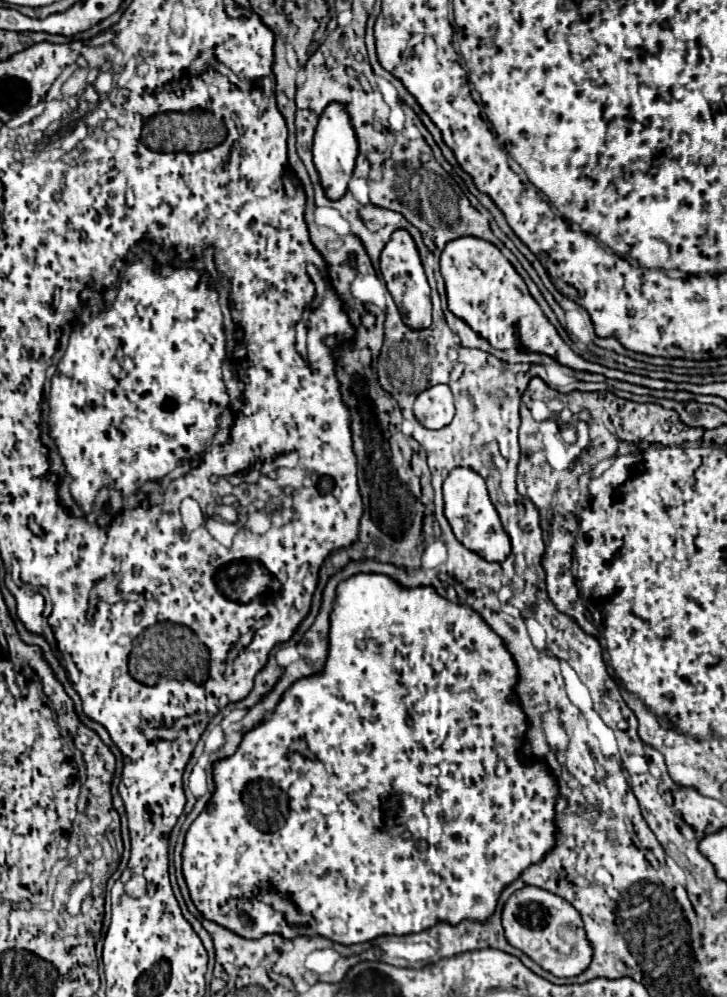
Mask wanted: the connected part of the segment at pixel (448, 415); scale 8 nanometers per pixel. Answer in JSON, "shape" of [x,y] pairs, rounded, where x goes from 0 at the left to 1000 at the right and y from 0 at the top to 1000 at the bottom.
{"shape":[[[600,385],[575,395],[569,403],[575,423],[591,431],[611,429],[624,419],[624,399],[613,385]]]}

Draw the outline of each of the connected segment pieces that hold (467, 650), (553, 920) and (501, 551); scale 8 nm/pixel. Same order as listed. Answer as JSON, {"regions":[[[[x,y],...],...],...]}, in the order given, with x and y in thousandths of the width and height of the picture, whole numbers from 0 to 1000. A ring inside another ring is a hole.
{"regions":[[[[490,576],[473,582],[465,588],[465,598],[454,618],[454,656],[451,656],[446,674],[429,680],[415,680],[404,684],[402,690],[388,698],[374,720],[369,724],[360,724],[355,730],[338,734],[322,758],[294,766],[297,794],[286,810],[264,824],[256,837],[253,855],[250,855],[250,873],[253,873],[253,881],[259,885],[261,899],[270,911],[286,923],[303,929],[311,929],[314,933],[336,941],[358,941],[363,937],[377,937],[377,935],[393,941],[404,941],[410,937],[426,937],[426,939],[437,937],[468,947],[495,947],[528,937],[556,939],[567,935],[580,935],[597,929],[602,923],[619,925],[619,927],[630,927],[638,921],[666,925],[682,913],[682,903],[691,891],[704,887],[729,867],[740,867],[748,861],[748,855],[754,855],[754,851],[759,851],[762,847],[762,835],[765,835],[762,778],[751,772],[748,764],[724,764],[713,756],[726,724],[707,696],[710,684],[713,684],[713,672],[702,654],[693,650],[691,640],[680,636],[671,630],[671,626],[649,610],[616,604],[613,600],[602,598],[597,590],[567,590],[567,592],[553,590],[547,584],[525,576]],[[374,792],[380,796],[385,792],[385,798],[371,800]],[[369,822],[385,822],[385,830],[363,832],[363,835],[374,835],[371,841],[369,837],[360,837],[358,826],[355,828],[349,826],[349,824],[369,824]],[[336,847],[341,851],[330,853],[330,849]],[[369,865],[377,867],[374,873],[369,873]],[[360,883],[371,883],[388,895],[402,895],[404,907],[410,909],[410,913],[418,917],[426,917],[435,929],[413,927],[413,933],[407,935],[393,925],[388,915],[374,912],[370,907],[359,903],[341,903],[347,893],[355,891]],[[319,899],[327,901],[330,907],[322,913],[311,915],[305,907],[314,905]]],[[[729,889],[707,895],[691,911],[691,929],[696,943],[707,951],[718,953],[740,969],[759,975],[762,979],[795,979],[809,971],[814,963],[814,951],[806,943],[803,927],[792,911],[776,901],[746,891]]],[[[624,469],[616,479],[611,481],[611,516],[627,536],[627,540],[646,550],[649,554],[660,556],[671,564],[693,564],[702,556],[702,538],[691,530],[688,518],[674,504],[671,489],[666,479],[652,473],[649,469]]]]}

